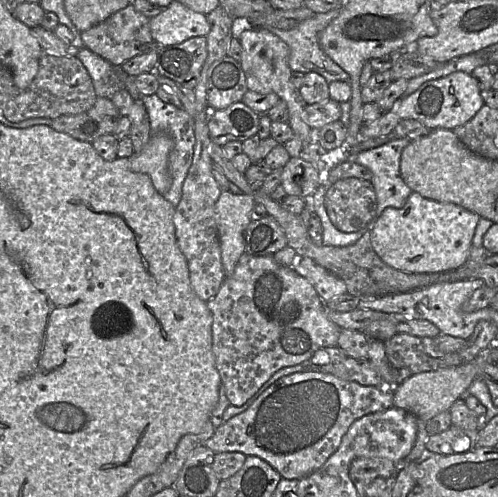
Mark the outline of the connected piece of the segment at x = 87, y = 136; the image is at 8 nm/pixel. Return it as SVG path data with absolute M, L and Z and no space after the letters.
M97 97L88 111L77 115L62 115L53 119L50 127L77 140L92 143L100 136L111 134L120 117L110 99Z

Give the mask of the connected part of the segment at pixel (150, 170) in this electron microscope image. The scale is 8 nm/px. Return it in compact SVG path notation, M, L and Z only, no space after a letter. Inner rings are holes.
M158 133L151 136L139 153L134 153L129 158L131 170L148 175L161 195L169 190L172 183L168 158L173 147L174 141L170 135Z

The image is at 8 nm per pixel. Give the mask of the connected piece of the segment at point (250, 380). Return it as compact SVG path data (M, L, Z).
M246 252L243 253L236 264L232 275L224 279L218 293L209 301L207 301L207 306L211 311L213 317L213 354L217 370L221 378L221 383L223 384L223 387L225 389L225 394L230 404L234 406L244 405L278 370L288 366L307 363L312 355L320 348L338 346L337 344L341 328L328 318L325 310L325 303L321 300L313 285L306 278L299 275L293 269L293 266L287 267L278 264L274 260L273 255L252 256Z

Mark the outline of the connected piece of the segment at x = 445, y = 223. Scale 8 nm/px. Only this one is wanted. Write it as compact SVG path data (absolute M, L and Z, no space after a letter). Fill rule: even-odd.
M412 191L402 208L386 208L371 230L376 254L404 272L437 273L456 269L466 261L480 216L459 205L438 202Z

